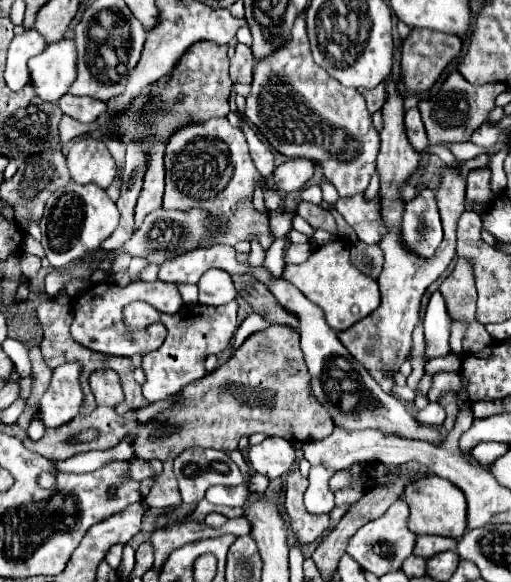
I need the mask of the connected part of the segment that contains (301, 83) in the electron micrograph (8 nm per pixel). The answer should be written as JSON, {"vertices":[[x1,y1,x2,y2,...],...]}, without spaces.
{"vertices":[[301,16,295,20,289,42,277,54,255,62,245,116,283,156,313,158,339,196,353,196,369,186,379,154,379,134,371,124,363,96,335,82,313,62]]}

